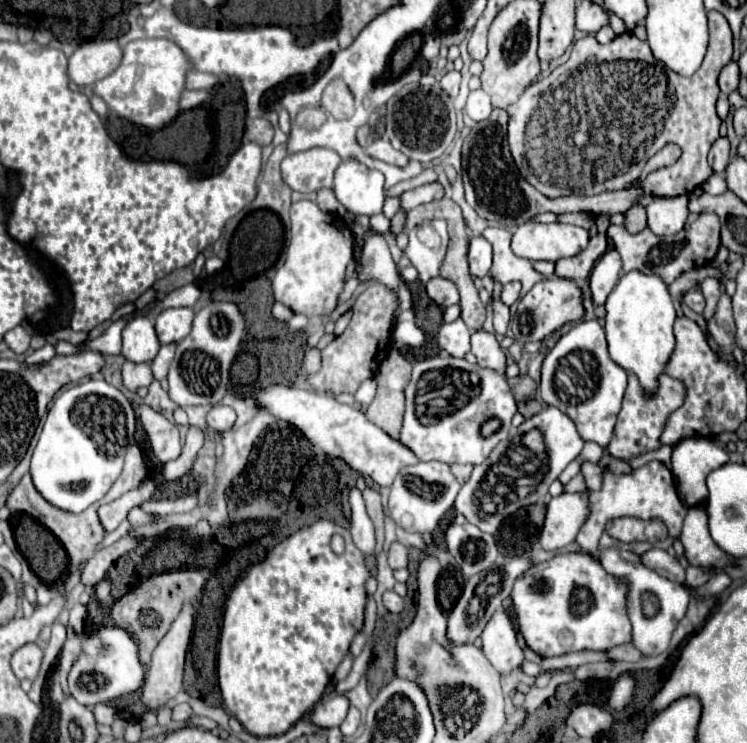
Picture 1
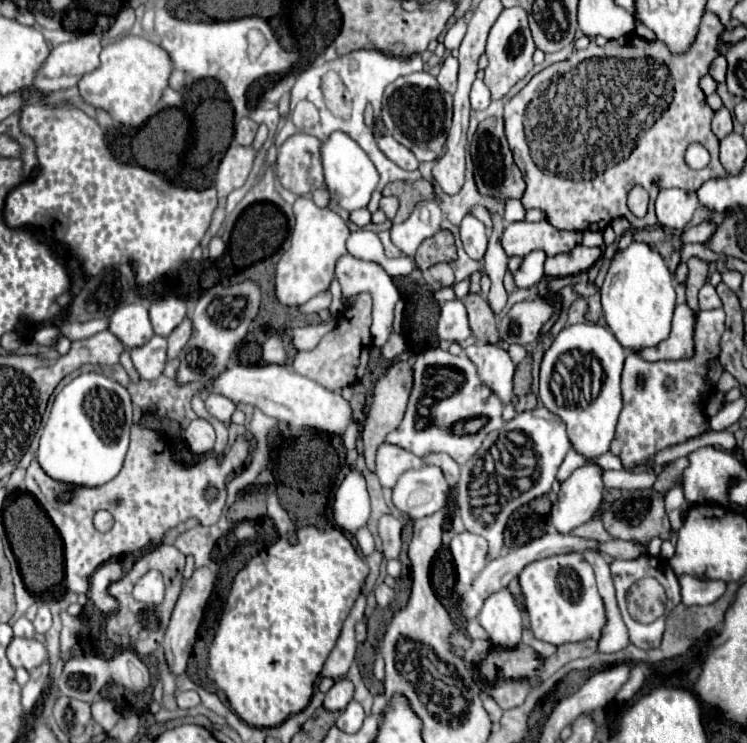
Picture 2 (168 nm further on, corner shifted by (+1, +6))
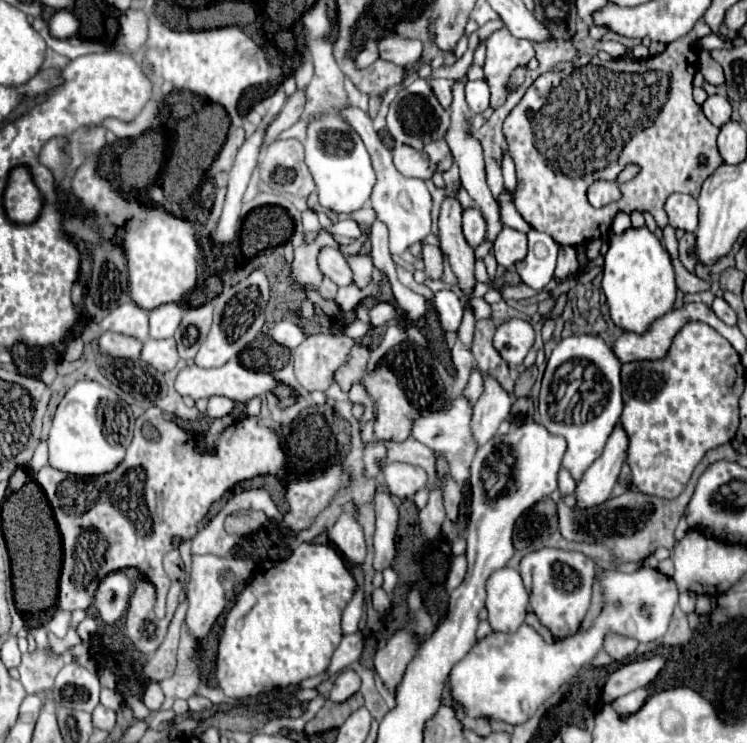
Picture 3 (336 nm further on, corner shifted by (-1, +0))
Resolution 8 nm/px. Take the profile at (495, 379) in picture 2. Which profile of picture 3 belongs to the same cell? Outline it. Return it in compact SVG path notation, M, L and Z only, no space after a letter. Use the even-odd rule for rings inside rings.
M483 376L483 394L473 406L473 436L479 446L483 446L499 428L499 424L509 416L513 406L513 396L491 376Z

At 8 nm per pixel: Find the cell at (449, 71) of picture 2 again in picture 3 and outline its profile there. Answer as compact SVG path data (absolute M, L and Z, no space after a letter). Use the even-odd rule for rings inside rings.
M431 80L431 88L443 108L449 108L453 102L453 82L455 80Z

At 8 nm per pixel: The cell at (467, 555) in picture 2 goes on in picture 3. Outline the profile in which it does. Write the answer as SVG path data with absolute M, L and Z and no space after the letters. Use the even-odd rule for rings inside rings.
M465 554L461 556L453 556L453 564L451 564L451 572L447 576L447 582L445 582L445 588L447 592L453 592L465 578L465 570L467 570L467 558Z

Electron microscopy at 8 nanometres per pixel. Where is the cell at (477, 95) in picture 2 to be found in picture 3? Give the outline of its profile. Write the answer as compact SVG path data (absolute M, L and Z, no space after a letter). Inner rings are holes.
M473 80L465 86L465 96L471 112L481 114L489 108L489 86L485 80Z

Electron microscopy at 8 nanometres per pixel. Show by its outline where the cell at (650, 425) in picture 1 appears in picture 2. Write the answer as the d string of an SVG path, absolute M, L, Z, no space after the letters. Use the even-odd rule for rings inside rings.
M721 308L701 310L695 320L695 352L691 358L675 362L647 362L635 354L629 354L625 358L625 368L621 376L623 410L619 414L615 438L611 442L611 452L621 460L625 470L633 470L639 464L645 464L659 450L709 432L709 418L701 402L709 396L707 364L709 360L715 360L719 356L723 330L725 312Z

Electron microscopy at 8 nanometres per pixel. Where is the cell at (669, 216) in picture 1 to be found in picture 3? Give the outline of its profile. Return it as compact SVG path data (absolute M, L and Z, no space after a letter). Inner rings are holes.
M671 194L665 202L669 226L685 232L697 230L697 200L689 194Z

